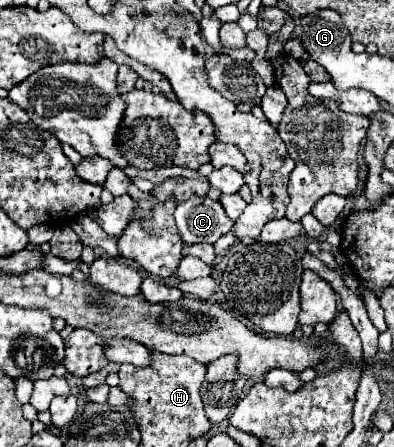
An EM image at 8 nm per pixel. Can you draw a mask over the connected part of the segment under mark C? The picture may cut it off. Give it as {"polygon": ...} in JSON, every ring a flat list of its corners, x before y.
{"polygon":[[198,195,182,201,176,207,174,219,184,245,216,243,234,225,234,221,224,213,220,201]]}

